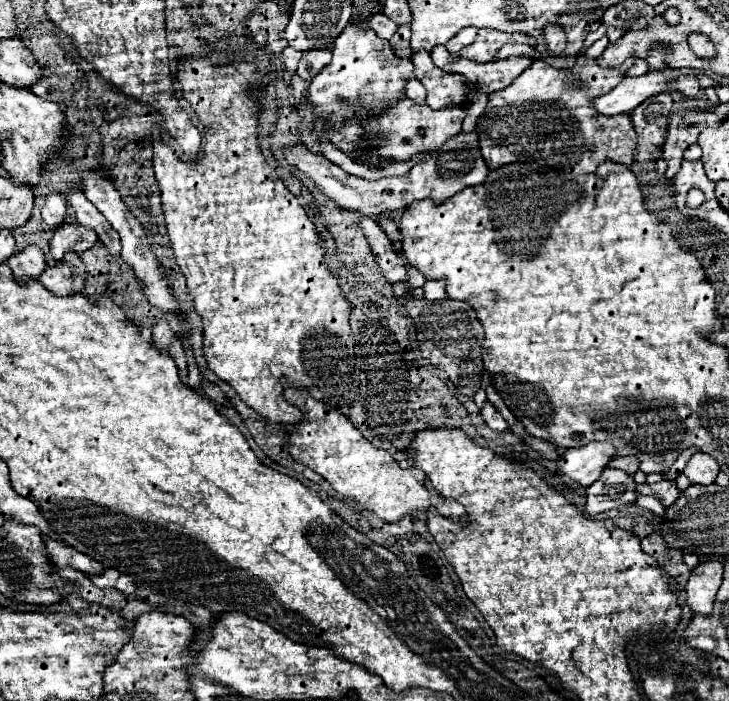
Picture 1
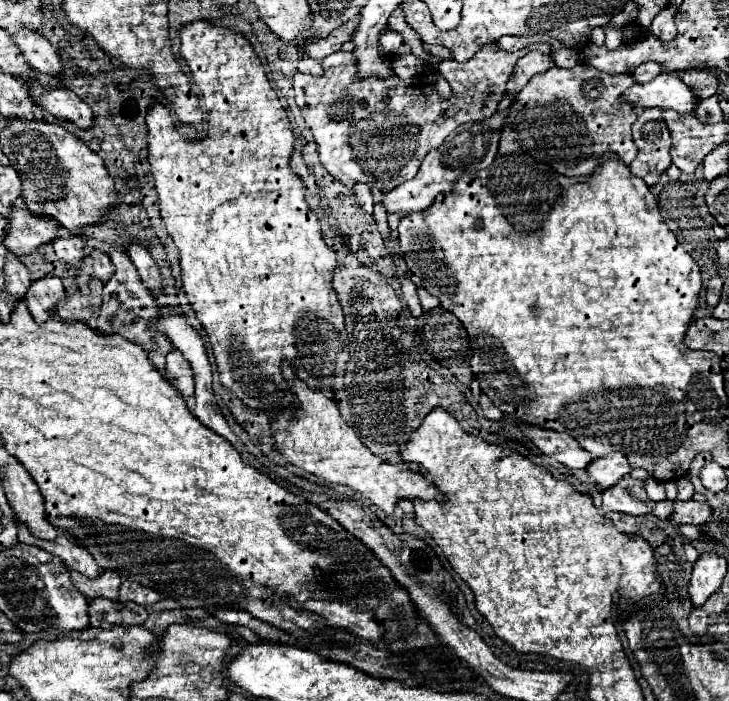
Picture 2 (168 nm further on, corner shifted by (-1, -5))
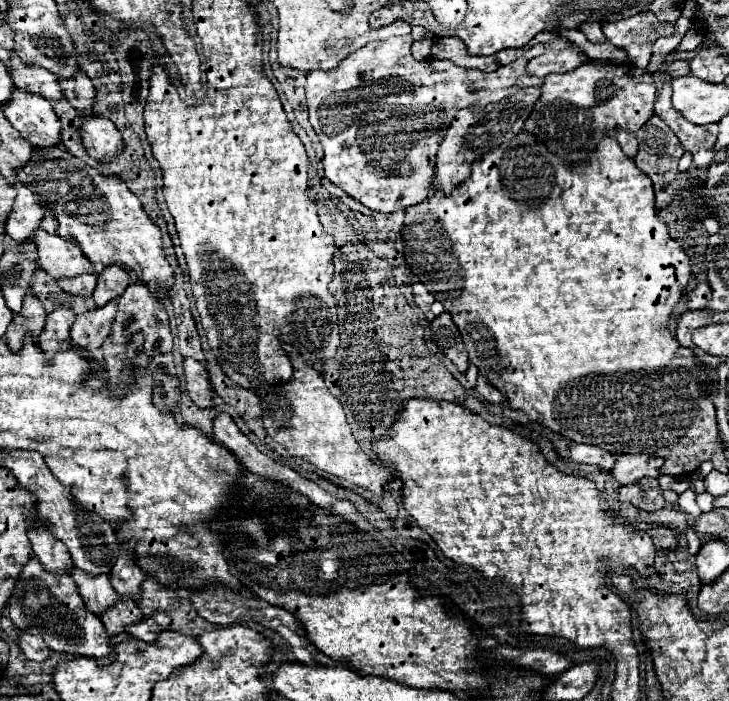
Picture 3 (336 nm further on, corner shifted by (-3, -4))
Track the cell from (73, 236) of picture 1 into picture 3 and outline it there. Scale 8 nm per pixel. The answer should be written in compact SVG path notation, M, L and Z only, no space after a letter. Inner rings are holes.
M118 265L106 267L98 275L98 285L92 295L96 307L104 307L106 303L118 299L118 295L122 295L122 291L126 291L128 285L130 285L130 277L122 267L118 267Z

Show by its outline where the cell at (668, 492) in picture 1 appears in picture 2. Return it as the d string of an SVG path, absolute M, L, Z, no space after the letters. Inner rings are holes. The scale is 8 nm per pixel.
M672 500L672 508L674 508L674 518L678 518L678 524L706 524L710 518L710 506L704 502L696 502L696 500Z

